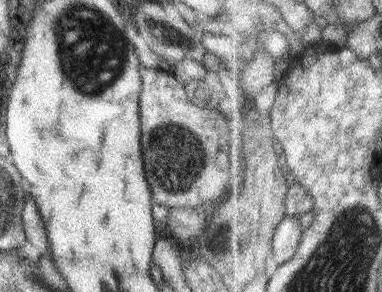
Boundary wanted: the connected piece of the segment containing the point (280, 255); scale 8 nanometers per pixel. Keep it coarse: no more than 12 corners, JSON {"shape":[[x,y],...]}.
{"shape":[[287,216],[276,231],[274,266],[297,256],[305,228]]}

